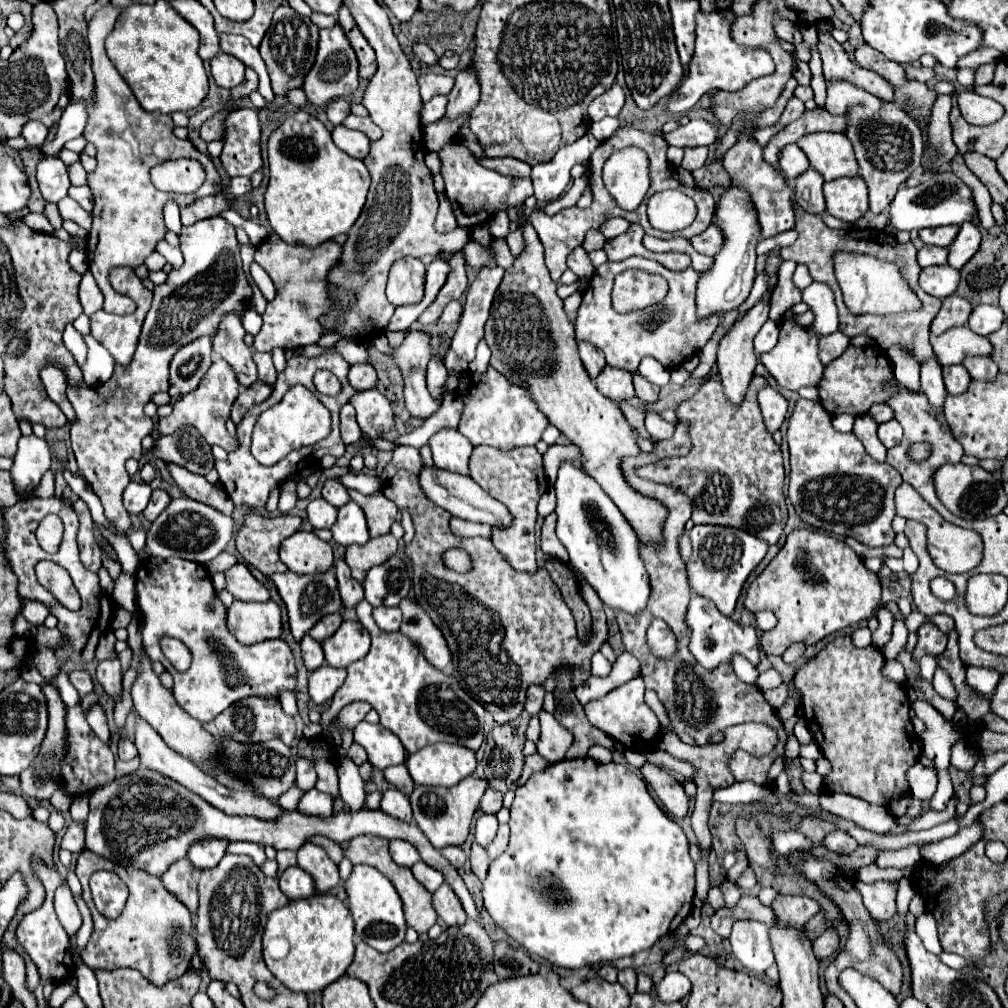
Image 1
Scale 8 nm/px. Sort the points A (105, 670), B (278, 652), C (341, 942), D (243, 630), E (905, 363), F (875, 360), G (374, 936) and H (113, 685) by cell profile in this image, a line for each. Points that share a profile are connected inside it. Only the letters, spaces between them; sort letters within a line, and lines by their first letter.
A H
B
C
D
E
F
G

